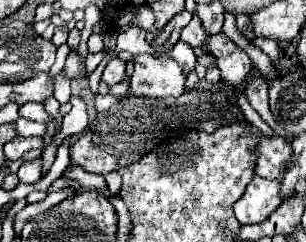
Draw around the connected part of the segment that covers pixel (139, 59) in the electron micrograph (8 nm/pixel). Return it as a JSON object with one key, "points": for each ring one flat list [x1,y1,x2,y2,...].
{"points":[[121,50,118,52,118,57,133,60,133,66,135,66,131,84,129,84,131,96,167,98,167,96,181,96,185,92,183,68,171,56,167,54,132,55]]}

